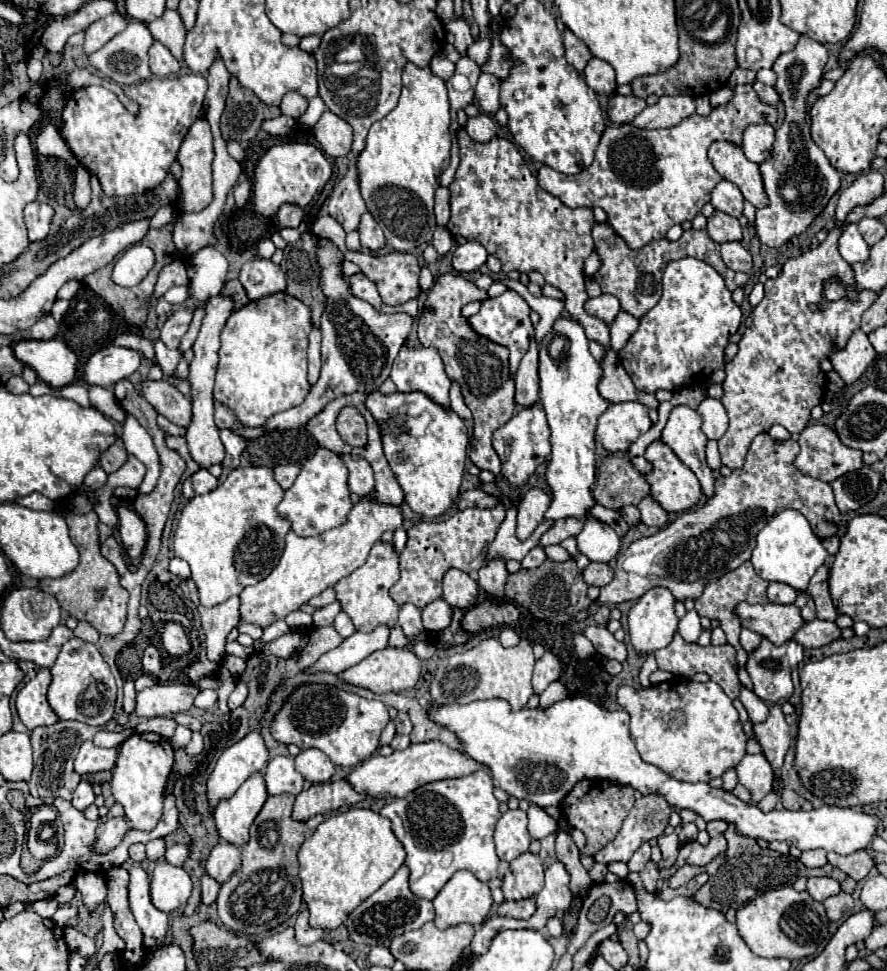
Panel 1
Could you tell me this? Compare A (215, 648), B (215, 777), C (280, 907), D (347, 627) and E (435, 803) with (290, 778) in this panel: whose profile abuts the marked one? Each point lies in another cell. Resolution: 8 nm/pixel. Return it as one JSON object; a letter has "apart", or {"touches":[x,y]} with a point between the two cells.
{"A":"apart","B":{"touches":[267,763]},"C":{"touches":[283,793]},"D":"apart","E":"apart"}

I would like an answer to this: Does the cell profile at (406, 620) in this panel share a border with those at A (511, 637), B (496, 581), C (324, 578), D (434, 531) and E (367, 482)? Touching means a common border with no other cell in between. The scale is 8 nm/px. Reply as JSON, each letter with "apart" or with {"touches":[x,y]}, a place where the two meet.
{"A":"apart","B":"apart","C":"apart","D":{"touches":[412,605]},"E":"apart"}

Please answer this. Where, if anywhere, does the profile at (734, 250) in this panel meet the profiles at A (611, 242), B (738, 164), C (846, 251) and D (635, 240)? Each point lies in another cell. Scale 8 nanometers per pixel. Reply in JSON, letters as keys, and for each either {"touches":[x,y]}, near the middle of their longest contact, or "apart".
{"A":{"touches":[729,267]},"B":"apart","C":"apart","D":"apart"}

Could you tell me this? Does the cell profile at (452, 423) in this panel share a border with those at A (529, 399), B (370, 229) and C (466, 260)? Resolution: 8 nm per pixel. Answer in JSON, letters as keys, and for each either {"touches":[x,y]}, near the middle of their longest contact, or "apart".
{"A":"apart","B":"apart","C":"apart"}

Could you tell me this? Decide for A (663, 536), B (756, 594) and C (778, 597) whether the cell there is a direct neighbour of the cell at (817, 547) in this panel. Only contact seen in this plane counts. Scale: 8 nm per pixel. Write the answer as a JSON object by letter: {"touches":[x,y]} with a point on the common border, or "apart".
{"A":{"touches":[775,515]},"B":{"touches":[757,573]},"C":{"touches":[786,584]}}

